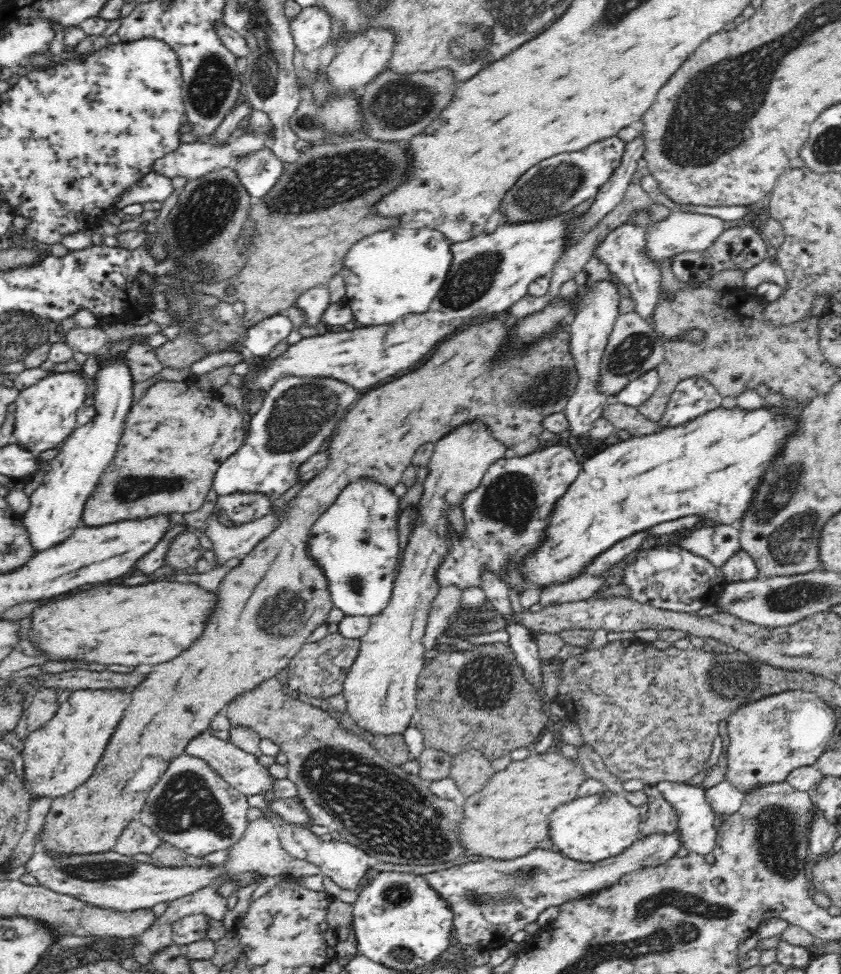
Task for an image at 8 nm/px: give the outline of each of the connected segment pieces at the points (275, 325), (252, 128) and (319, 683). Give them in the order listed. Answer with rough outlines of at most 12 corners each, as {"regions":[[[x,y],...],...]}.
{"regions":[[[285,312],[247,329],[242,343],[256,356],[268,353],[292,332]],[[252,109],[241,136],[182,143],[152,170],[197,179],[270,147],[274,124]],[[328,633],[287,664],[302,698],[343,692],[360,639]]]}

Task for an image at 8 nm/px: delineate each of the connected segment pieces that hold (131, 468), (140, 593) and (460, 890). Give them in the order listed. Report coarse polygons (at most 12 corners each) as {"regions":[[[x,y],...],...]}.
{"regions":[[[159,380],[132,405],[84,526],[199,510],[247,417]],[[184,580],[100,586],[36,608],[46,661],[162,664],[218,596]],[[639,836],[581,863],[536,847],[423,874],[463,946],[494,950],[550,906],[610,888],[682,846]]]}

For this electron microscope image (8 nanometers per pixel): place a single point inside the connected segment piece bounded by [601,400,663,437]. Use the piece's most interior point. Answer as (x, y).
(623, 417)

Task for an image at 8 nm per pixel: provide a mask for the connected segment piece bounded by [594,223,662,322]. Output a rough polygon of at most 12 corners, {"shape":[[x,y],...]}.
{"shape":[[618,224],[594,256],[628,287],[652,322],[662,275],[648,257],[646,228]]}

